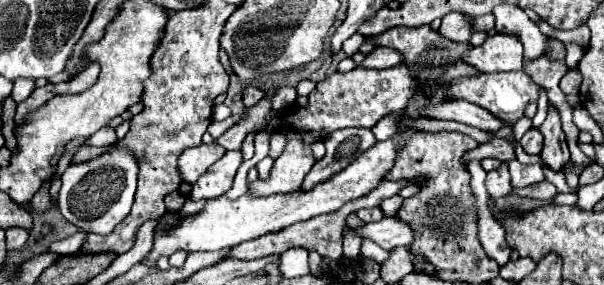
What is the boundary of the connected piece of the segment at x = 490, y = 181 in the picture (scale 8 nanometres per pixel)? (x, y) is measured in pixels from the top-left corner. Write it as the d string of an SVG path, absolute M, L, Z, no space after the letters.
M505 163L501 165L501 169L487 173L485 187L487 187L487 193L489 193L493 199L511 193L511 181L509 181L509 171L507 171L507 165L505 165Z

